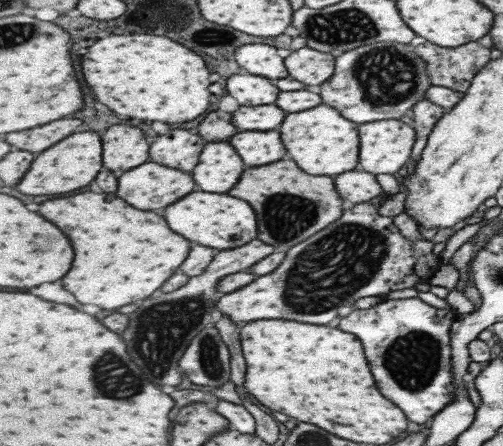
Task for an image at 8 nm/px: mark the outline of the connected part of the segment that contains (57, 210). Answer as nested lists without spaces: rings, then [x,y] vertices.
[[[81,193],[57,201],[47,201],[41,207],[41,215],[47,215],[53,223],[59,223],[71,237],[75,245],[75,267],[67,273],[67,279],[63,279],[65,287],[77,295],[81,303],[87,305],[99,305],[103,309],[119,309],[129,303],[151,297],[159,287],[165,285],[171,275],[185,263],[191,251],[191,241],[179,233],[175,233],[167,219],[157,215],[155,211],[139,211],[131,207],[125,199],[119,199],[117,195],[105,195],[105,193]]]

